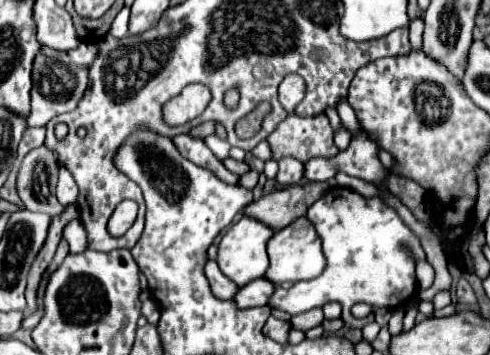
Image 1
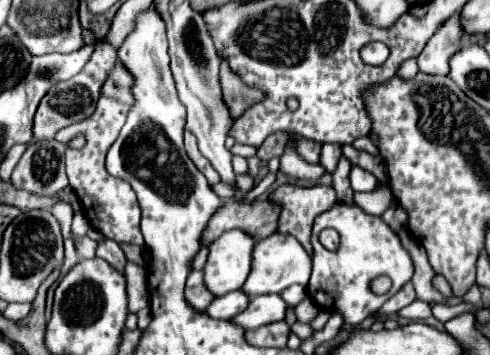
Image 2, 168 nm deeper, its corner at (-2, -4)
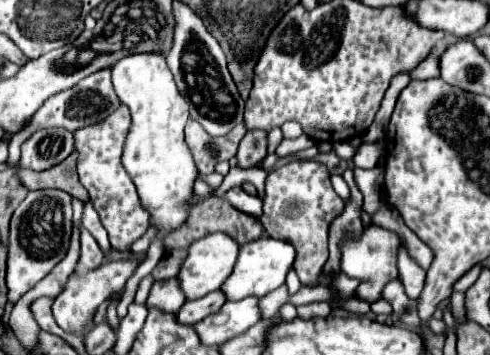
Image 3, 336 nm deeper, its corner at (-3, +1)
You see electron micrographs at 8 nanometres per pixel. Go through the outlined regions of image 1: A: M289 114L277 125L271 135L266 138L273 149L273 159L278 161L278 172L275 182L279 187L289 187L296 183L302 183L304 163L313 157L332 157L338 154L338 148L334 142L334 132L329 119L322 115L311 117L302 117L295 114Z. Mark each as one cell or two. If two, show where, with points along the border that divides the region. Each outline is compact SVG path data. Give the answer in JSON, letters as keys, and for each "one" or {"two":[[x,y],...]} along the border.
{"A":{"two":[[279,161],[283,156],[290,156],[303,163]]}}

